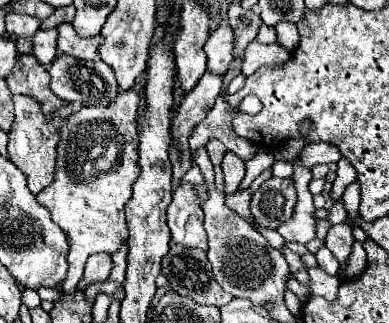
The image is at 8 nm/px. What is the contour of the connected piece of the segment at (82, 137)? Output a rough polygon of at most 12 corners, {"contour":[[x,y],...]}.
{"contour":[[144,77],[60,129],[36,199],[70,245],[74,295],[92,253],[128,237]]}

